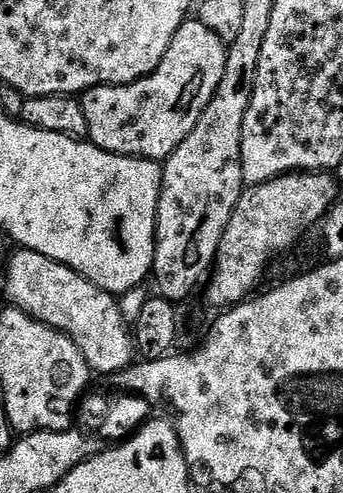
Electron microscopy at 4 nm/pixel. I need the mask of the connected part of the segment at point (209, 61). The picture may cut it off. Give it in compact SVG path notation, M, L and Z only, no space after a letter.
M188 20L177 28L177 36L169 44L161 64L152 74L138 78L127 86L95 86L84 90L81 95L87 138L97 148L110 154L124 154L126 158L149 158L166 160L175 151L177 144L193 132L197 120L201 120L201 112L213 100L213 92L217 92L217 84L221 84L221 76L225 76L225 60L228 43L217 36L217 32L209 32L205 24L198 20Z

